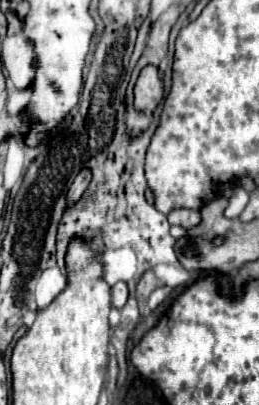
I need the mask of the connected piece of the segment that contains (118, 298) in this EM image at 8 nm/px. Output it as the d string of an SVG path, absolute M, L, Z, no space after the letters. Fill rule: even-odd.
M117 282L113 288L111 288L111 304L115 308L123 308L125 302L129 298L129 288L125 282Z

